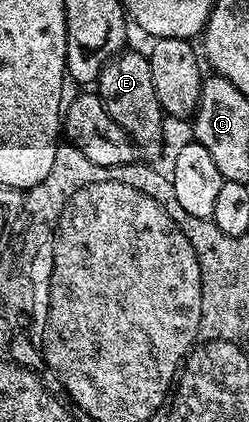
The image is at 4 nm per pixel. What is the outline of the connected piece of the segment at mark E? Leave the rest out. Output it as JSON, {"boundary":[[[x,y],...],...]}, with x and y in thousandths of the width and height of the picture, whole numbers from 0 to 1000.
{"boundary":[[[490,121],[446,137],[406,164],[382,194],[386,218],[430,254],[446,282],[478,291],[550,336],[554,346],[631,344],[663,306],[671,270],[647,256],[639,225],[622,216],[622,187],[606,178],[594,133],[574,123]]]}

